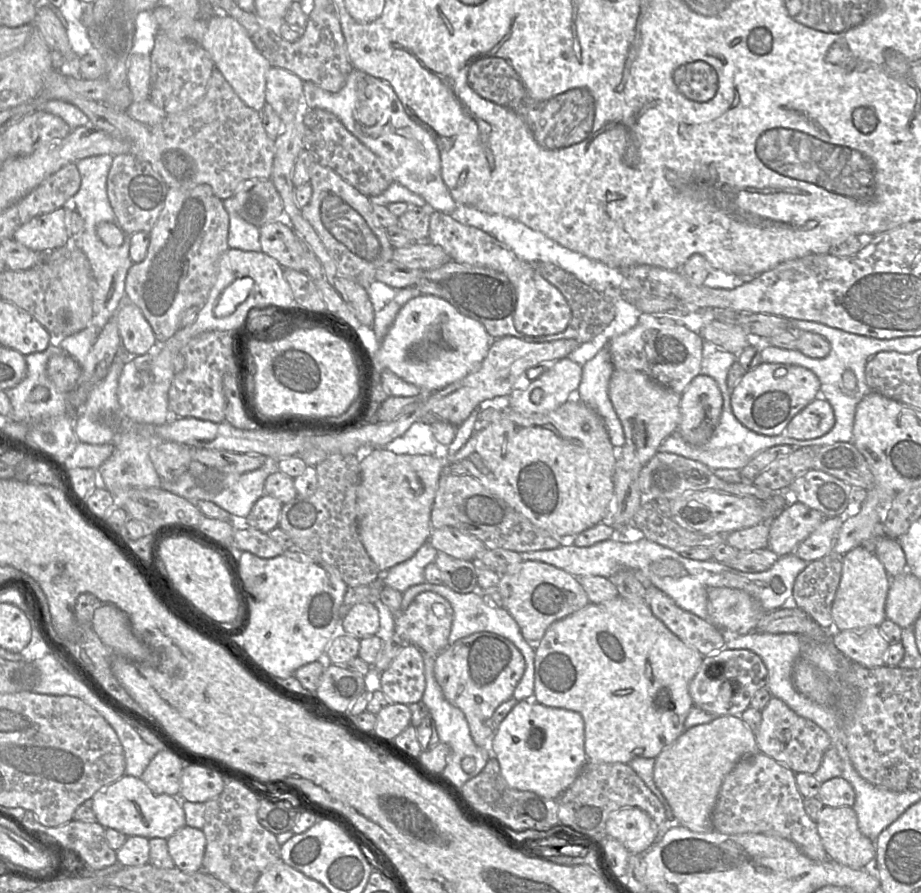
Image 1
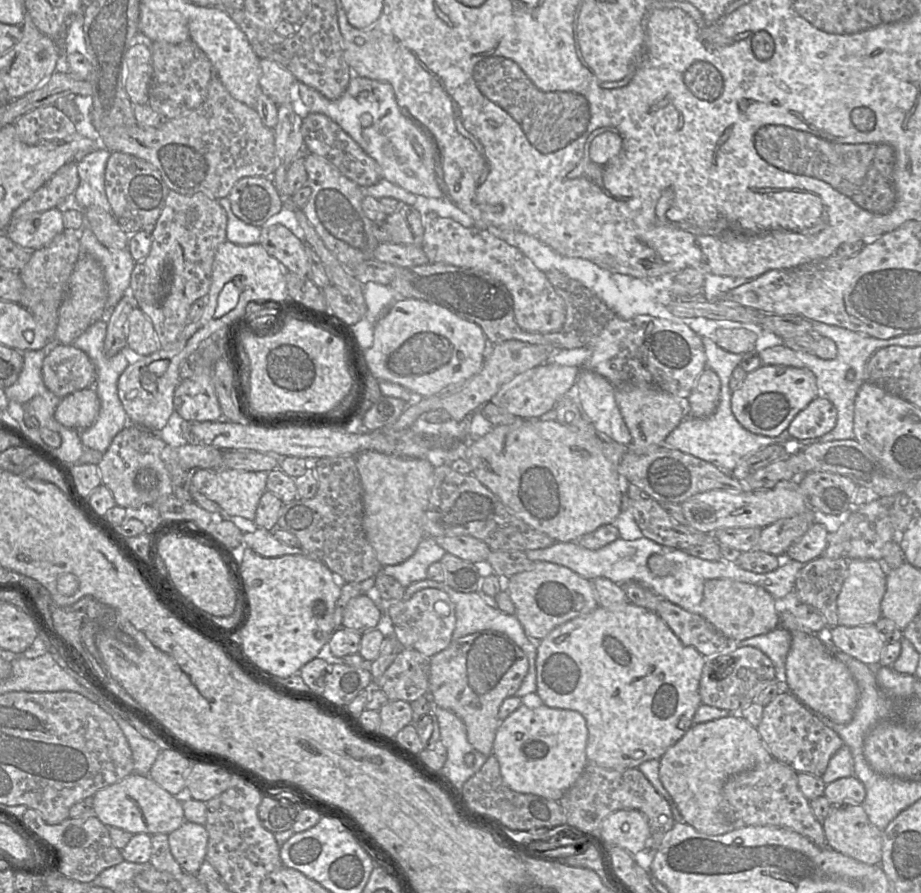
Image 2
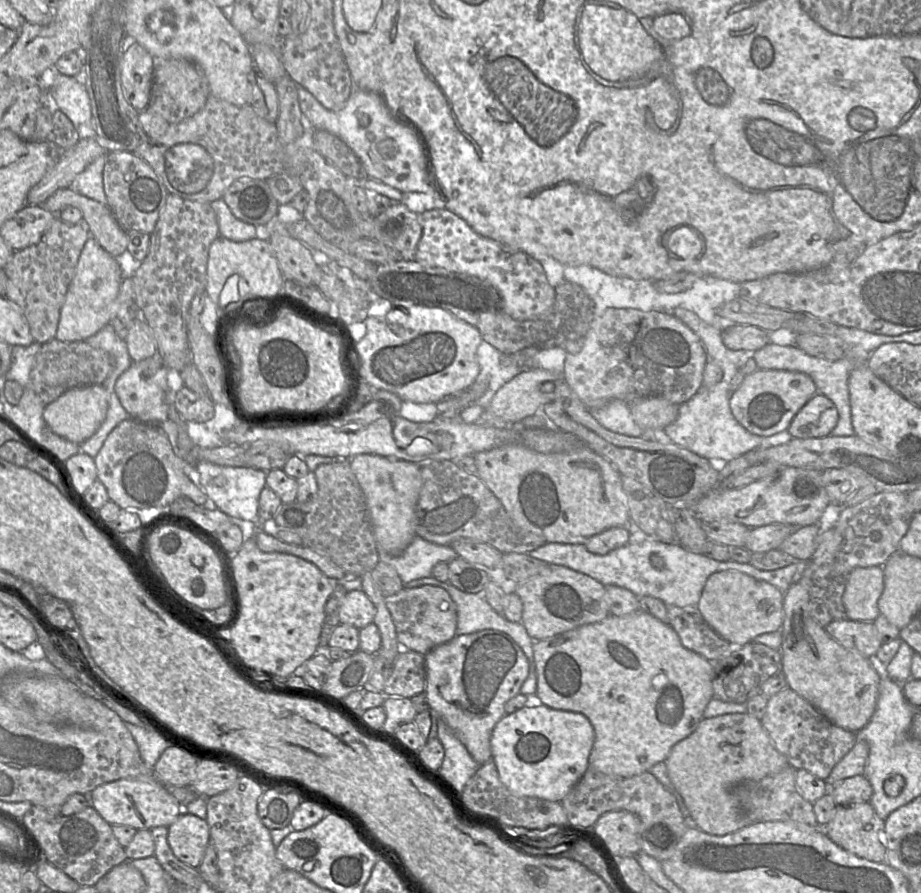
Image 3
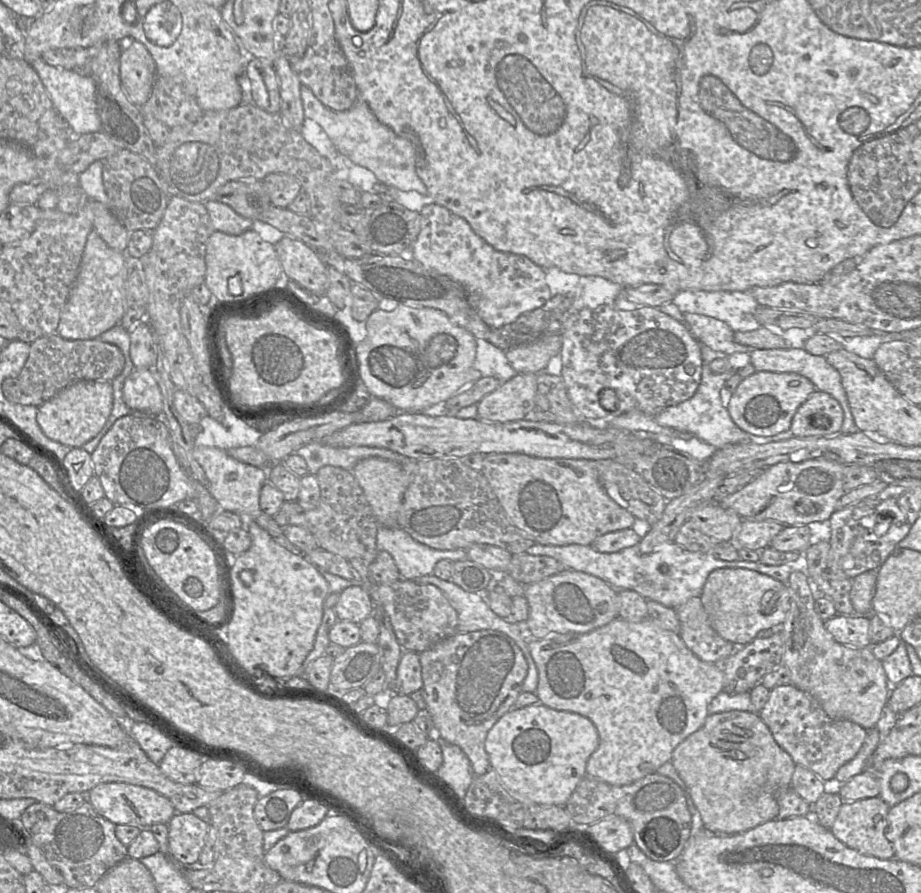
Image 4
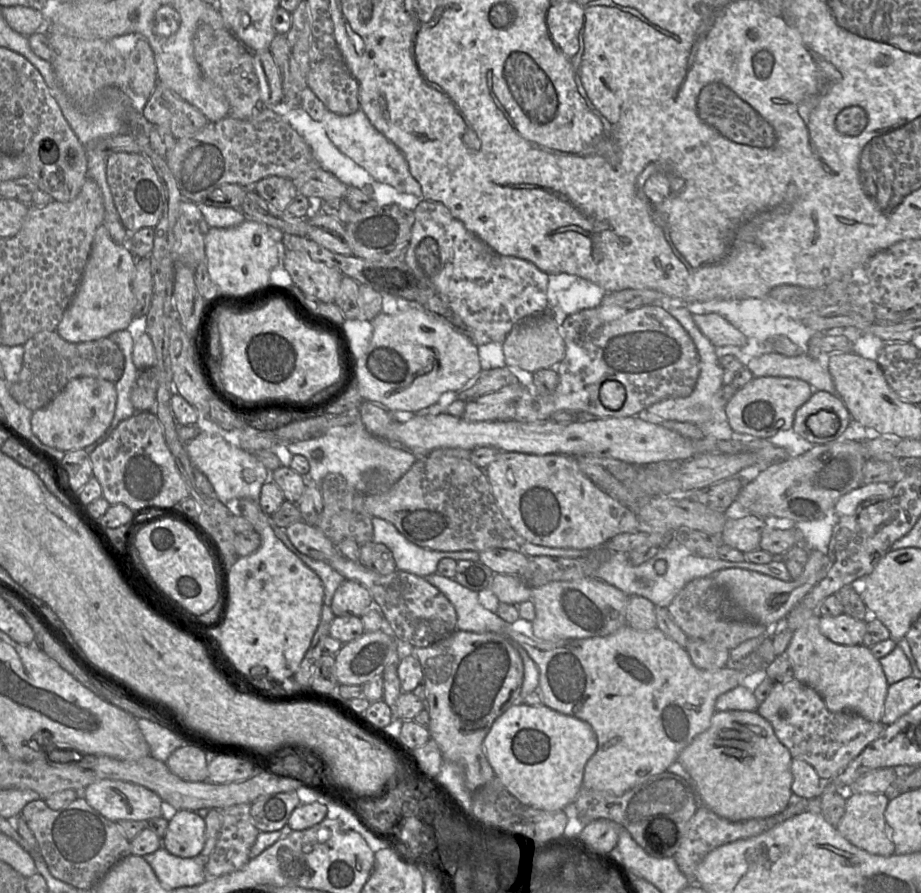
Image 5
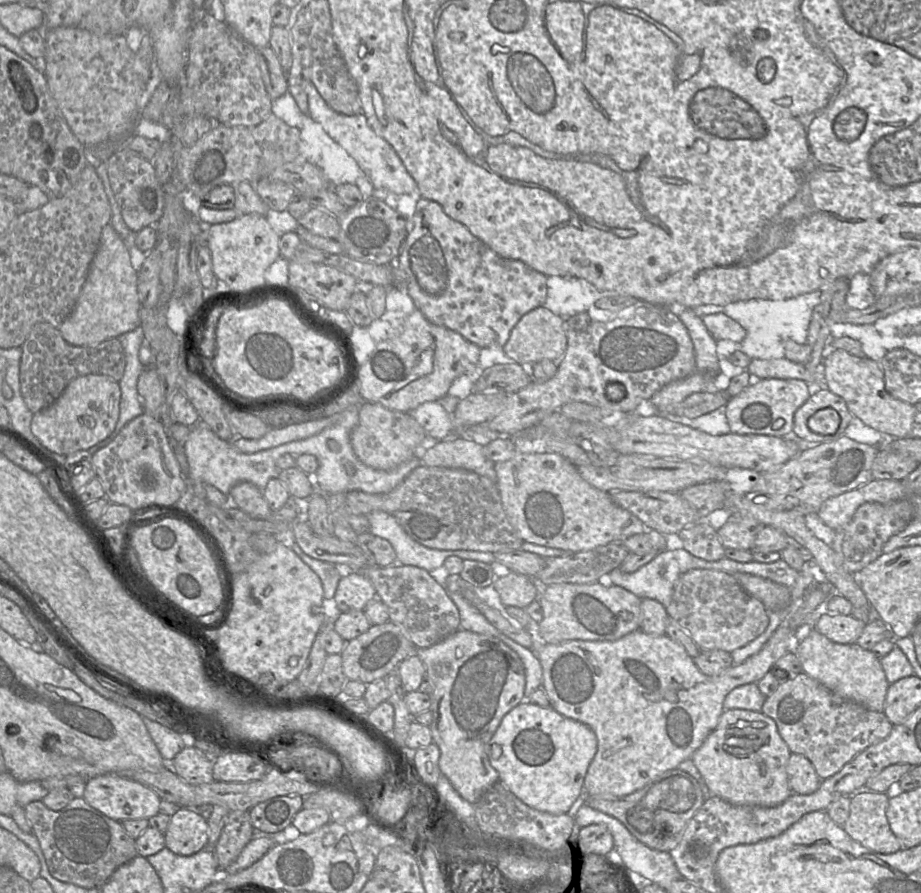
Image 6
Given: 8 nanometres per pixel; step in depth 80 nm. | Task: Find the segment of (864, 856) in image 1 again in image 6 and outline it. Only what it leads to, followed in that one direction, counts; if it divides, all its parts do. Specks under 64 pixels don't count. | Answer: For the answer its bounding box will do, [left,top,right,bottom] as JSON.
[842,789,903,854]

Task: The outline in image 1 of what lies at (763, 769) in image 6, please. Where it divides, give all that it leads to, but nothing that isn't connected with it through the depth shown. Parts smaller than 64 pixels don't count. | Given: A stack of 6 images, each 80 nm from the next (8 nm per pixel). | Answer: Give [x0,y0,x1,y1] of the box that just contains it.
[653,716,759,832]

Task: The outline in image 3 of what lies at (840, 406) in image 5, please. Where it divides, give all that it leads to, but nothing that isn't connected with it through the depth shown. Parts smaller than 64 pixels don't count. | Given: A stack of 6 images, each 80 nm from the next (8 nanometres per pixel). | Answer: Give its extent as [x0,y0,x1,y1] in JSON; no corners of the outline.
[788,393,839,438]

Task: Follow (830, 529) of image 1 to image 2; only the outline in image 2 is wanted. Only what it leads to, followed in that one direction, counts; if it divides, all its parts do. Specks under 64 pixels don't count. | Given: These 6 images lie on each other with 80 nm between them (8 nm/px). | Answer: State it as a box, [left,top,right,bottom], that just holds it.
[786,523,828,564]

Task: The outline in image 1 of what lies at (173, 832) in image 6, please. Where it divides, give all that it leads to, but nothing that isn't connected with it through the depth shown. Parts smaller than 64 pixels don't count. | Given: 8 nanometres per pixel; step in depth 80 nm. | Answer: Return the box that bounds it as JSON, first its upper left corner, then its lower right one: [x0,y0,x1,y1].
[167,825,206,873]

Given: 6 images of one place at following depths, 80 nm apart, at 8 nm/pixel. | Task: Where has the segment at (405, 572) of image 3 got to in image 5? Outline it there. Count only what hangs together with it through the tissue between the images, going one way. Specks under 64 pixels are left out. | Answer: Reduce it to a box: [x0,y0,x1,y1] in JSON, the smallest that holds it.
[372,518,480,577]

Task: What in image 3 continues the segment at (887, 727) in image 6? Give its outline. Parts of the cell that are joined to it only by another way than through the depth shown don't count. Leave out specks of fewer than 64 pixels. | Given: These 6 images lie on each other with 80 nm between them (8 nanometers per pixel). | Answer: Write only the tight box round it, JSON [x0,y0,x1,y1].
[761,686,857,780]

